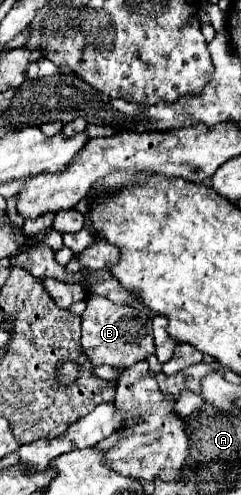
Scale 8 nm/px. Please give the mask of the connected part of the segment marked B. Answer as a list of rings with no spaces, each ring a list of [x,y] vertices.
[[[89,295],[87,309],[83,311],[83,335],[81,345],[85,355],[91,359],[93,365],[111,365],[117,369],[127,369],[137,361],[143,361],[147,355],[155,353],[153,343],[153,329],[151,319],[153,311],[145,305],[139,307],[119,307],[117,303],[109,301],[107,297]]]

